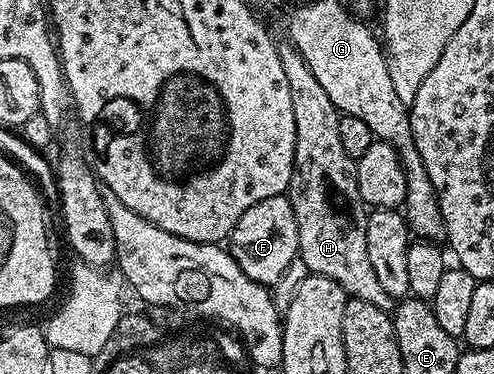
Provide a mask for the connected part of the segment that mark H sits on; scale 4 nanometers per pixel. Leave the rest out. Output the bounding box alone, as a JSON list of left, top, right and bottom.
[276,37,397,314]

